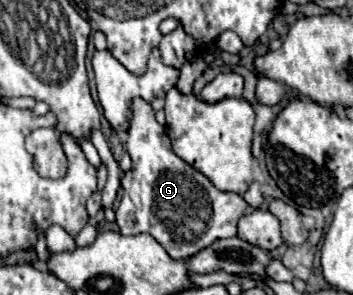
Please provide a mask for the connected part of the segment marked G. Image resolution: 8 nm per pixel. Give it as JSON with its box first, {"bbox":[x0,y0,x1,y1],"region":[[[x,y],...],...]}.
{"bbox":[116,100,250,260],"region":[[[134,100],[134,116],[128,128],[126,150],[132,158],[132,170],[124,174],[122,200],[116,208],[116,224],[120,224],[122,236],[150,234],[174,260],[188,260],[196,252],[208,248],[220,238],[236,236],[236,222],[240,216],[250,214],[250,208],[242,196],[234,192],[220,192],[214,184],[182,158],[172,152],[172,142],[166,136],[164,126],[154,120],[150,104]]]}

